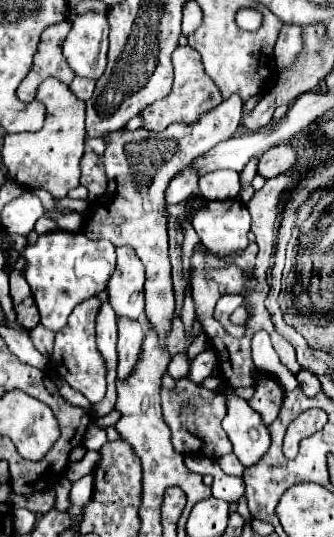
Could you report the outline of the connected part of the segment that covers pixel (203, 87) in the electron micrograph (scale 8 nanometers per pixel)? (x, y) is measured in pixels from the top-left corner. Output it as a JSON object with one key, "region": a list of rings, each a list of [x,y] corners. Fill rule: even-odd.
{"region":[[[189,45],[177,47],[173,53],[173,65],[175,65],[173,91],[163,101],[155,101],[155,105],[149,105],[141,113],[141,117],[145,119],[145,129],[149,131],[163,131],[171,123],[197,123],[201,115],[205,115],[207,111],[215,109],[221,103],[221,93],[219,89],[215,89],[215,83],[207,77],[201,57],[195,49],[191,49]]]}

